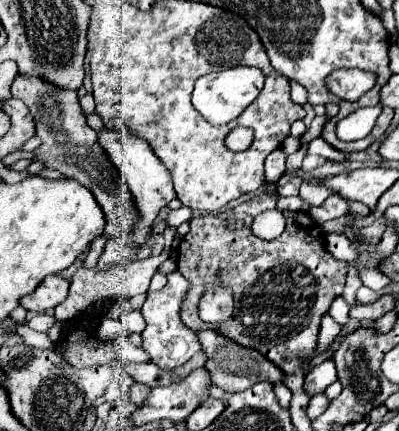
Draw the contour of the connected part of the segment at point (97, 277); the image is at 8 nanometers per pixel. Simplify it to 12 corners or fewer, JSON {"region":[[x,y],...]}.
{"region":[[162,258],[128,260],[104,270],[78,268],[60,322],[102,296],[146,292]]}

